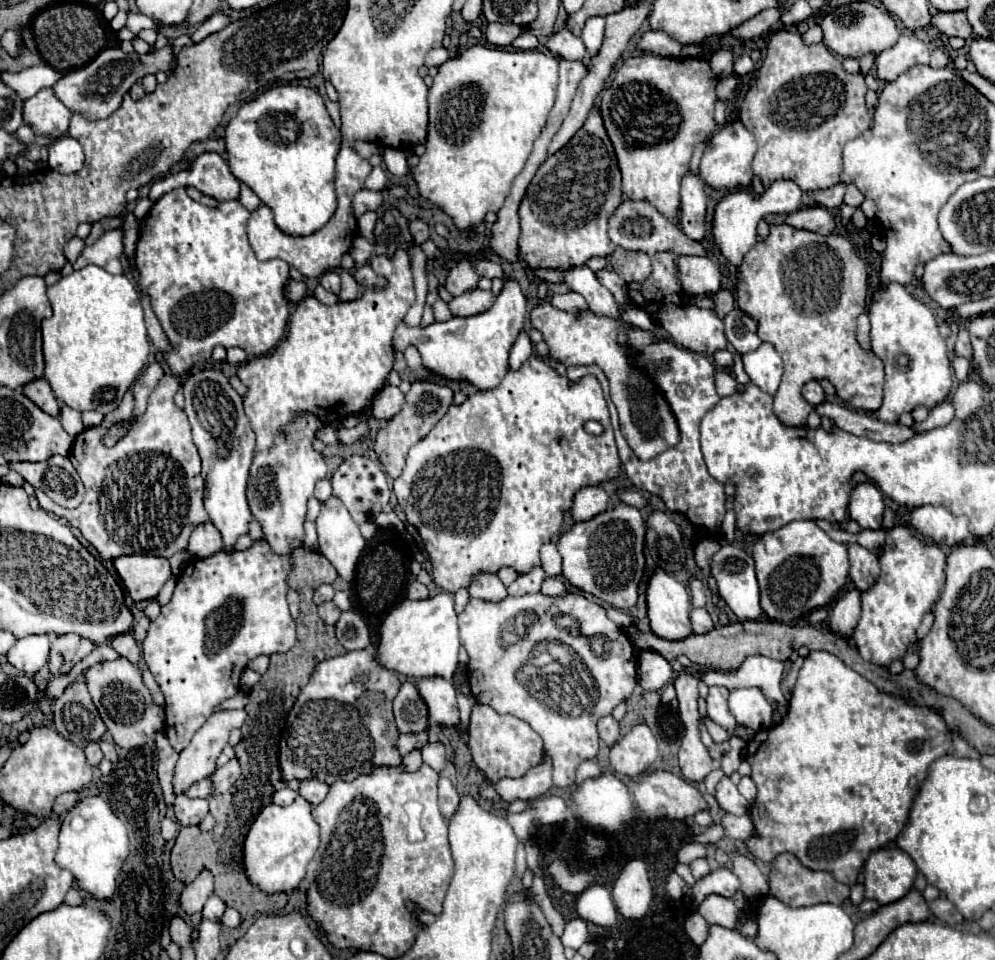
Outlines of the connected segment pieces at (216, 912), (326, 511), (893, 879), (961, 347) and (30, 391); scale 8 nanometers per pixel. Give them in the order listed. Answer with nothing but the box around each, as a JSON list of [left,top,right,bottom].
[[202,895,226,921],[316,495,367,581],[864,847,916,905],[954,327,972,359],[22,379,58,417]]

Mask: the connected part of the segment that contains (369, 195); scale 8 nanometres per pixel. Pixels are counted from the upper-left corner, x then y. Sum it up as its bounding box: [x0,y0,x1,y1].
[352,189,382,219]

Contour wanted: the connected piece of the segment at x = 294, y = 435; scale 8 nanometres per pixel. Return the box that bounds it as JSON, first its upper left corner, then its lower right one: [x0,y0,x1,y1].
[248,411,340,553]

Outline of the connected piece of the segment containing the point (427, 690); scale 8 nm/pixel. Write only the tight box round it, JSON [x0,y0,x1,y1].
[418,677,460,729]

